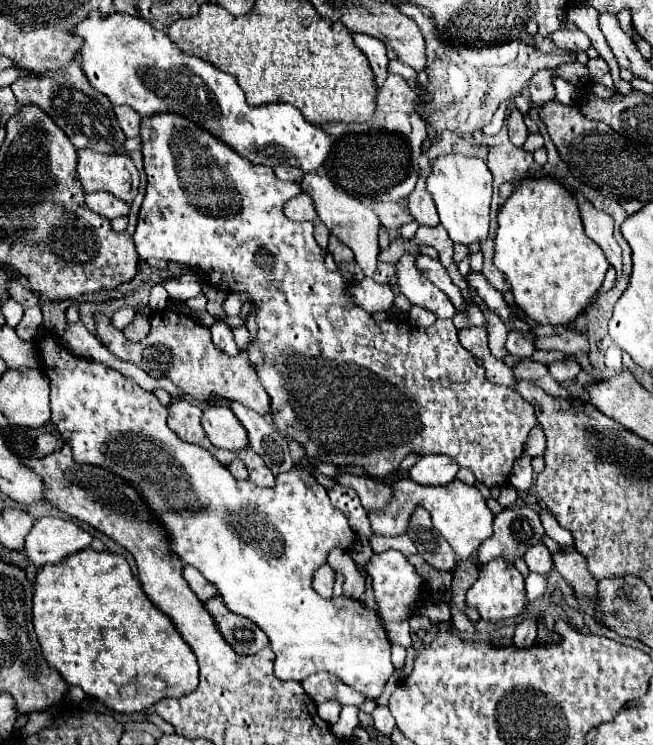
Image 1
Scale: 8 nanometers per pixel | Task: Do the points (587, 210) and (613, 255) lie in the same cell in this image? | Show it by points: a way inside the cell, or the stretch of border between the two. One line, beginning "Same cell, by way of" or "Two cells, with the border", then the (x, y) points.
Same cell, by way of (610, 252)

